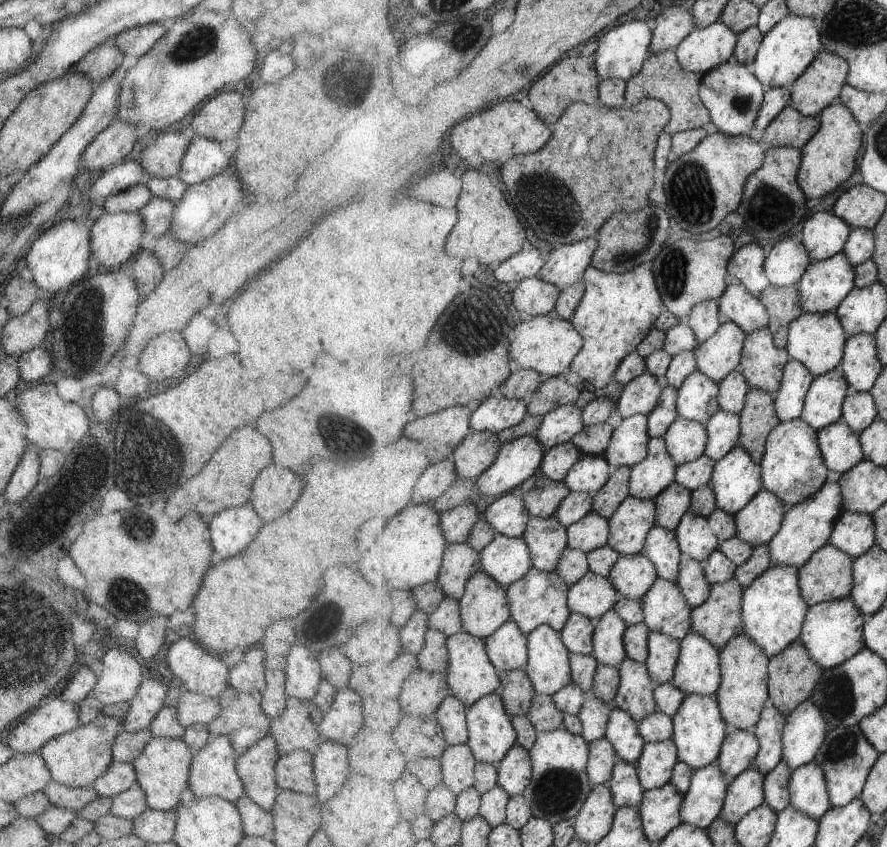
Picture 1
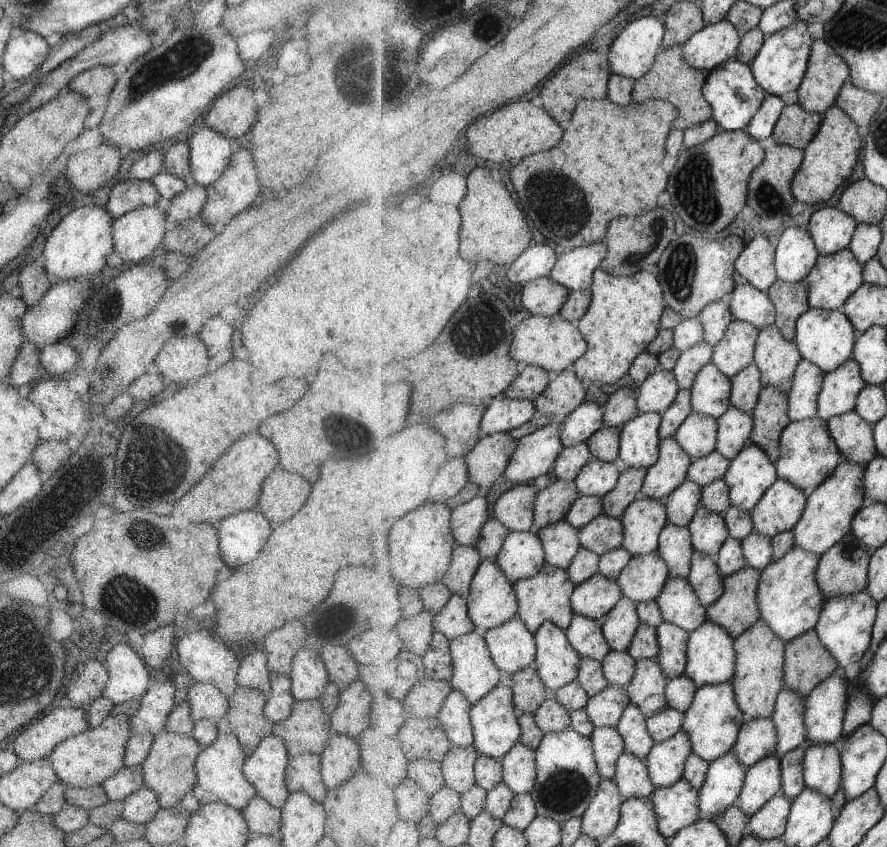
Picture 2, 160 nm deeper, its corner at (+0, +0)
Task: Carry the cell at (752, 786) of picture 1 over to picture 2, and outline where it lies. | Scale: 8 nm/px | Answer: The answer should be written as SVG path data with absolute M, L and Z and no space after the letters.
M776 754L763 758L748 768L739 806L752 817L757 814L783 788L782 759Z

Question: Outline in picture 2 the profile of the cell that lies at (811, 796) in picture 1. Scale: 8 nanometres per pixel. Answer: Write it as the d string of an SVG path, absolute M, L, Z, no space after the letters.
M807 744L804 773L807 787L820 790L829 798L842 787L842 756L838 744Z

